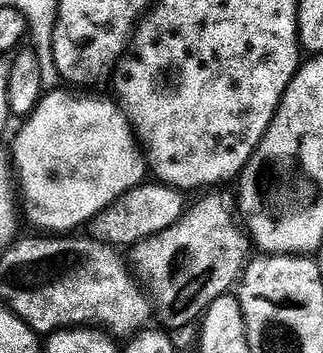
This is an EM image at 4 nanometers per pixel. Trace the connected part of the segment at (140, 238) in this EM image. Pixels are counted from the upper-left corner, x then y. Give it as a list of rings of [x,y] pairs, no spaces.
[[[147,182],[133,188],[125,197],[105,212],[101,212],[91,222],[92,239],[112,244],[118,250],[132,249],[133,245],[143,242],[180,222],[187,211],[186,193],[180,188],[160,182]]]

